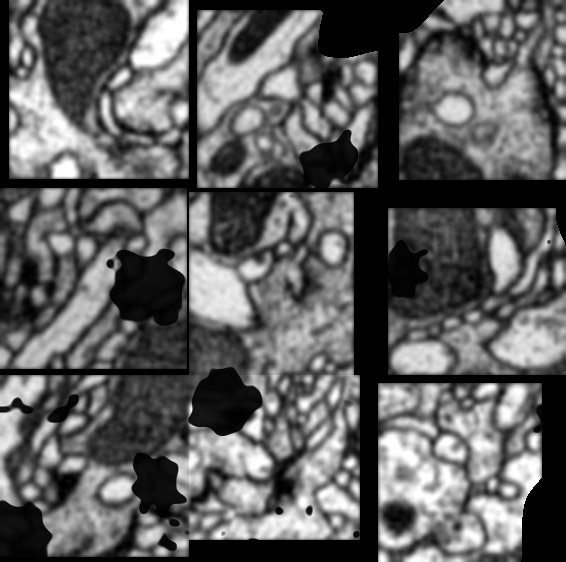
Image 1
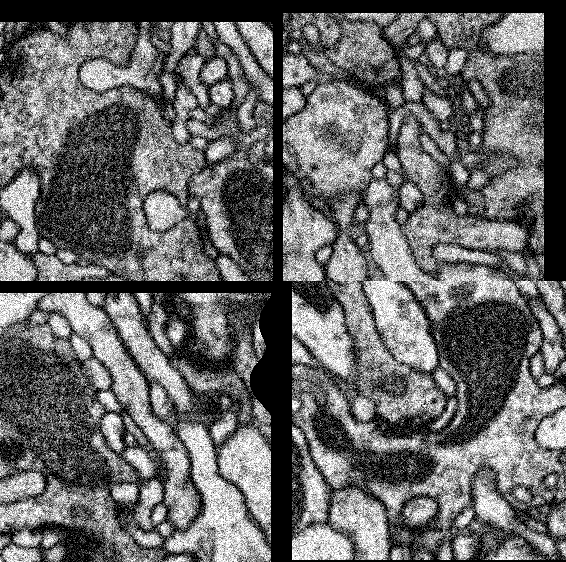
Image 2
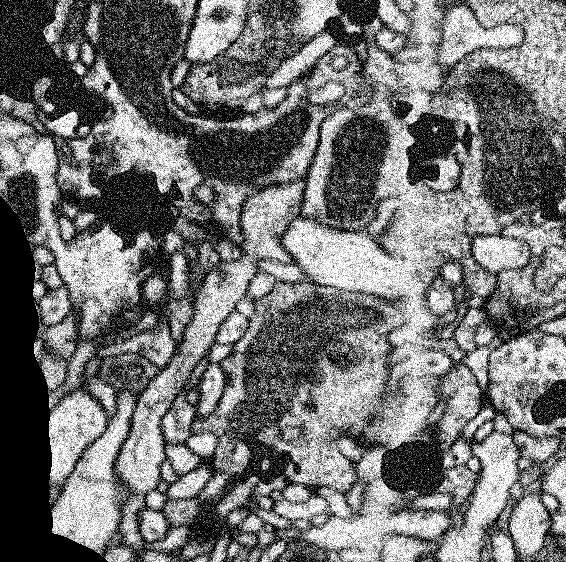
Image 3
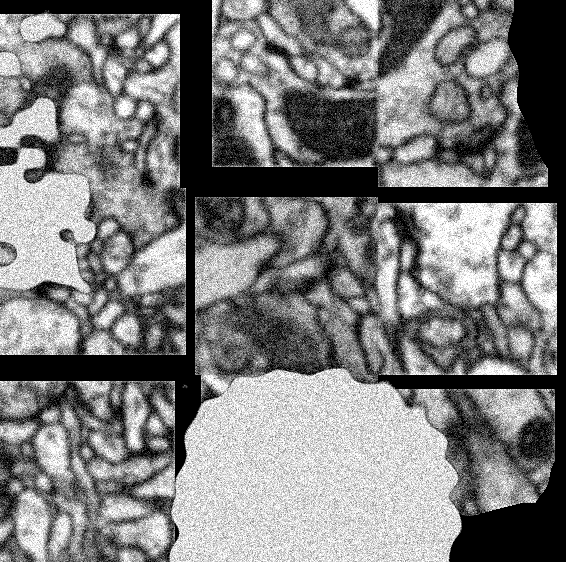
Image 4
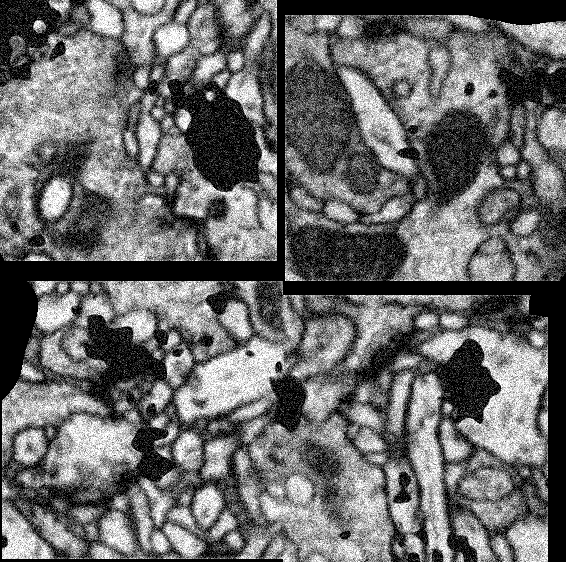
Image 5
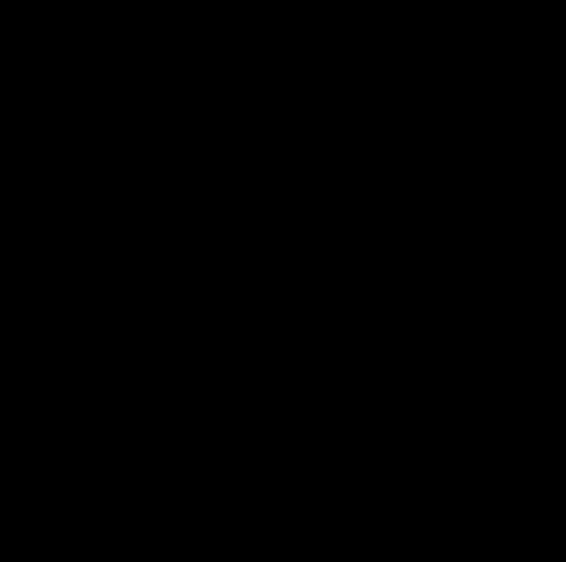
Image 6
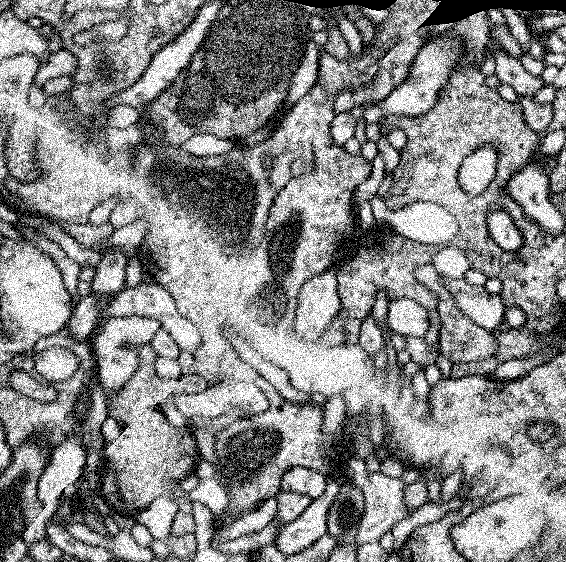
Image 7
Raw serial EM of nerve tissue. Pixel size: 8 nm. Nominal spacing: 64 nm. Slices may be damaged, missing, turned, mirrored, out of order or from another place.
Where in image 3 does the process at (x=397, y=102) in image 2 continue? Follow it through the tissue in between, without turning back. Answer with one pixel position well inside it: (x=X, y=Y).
(x=483, y=333)

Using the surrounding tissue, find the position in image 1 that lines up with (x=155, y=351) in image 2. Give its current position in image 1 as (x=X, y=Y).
(x=61, y=317)

